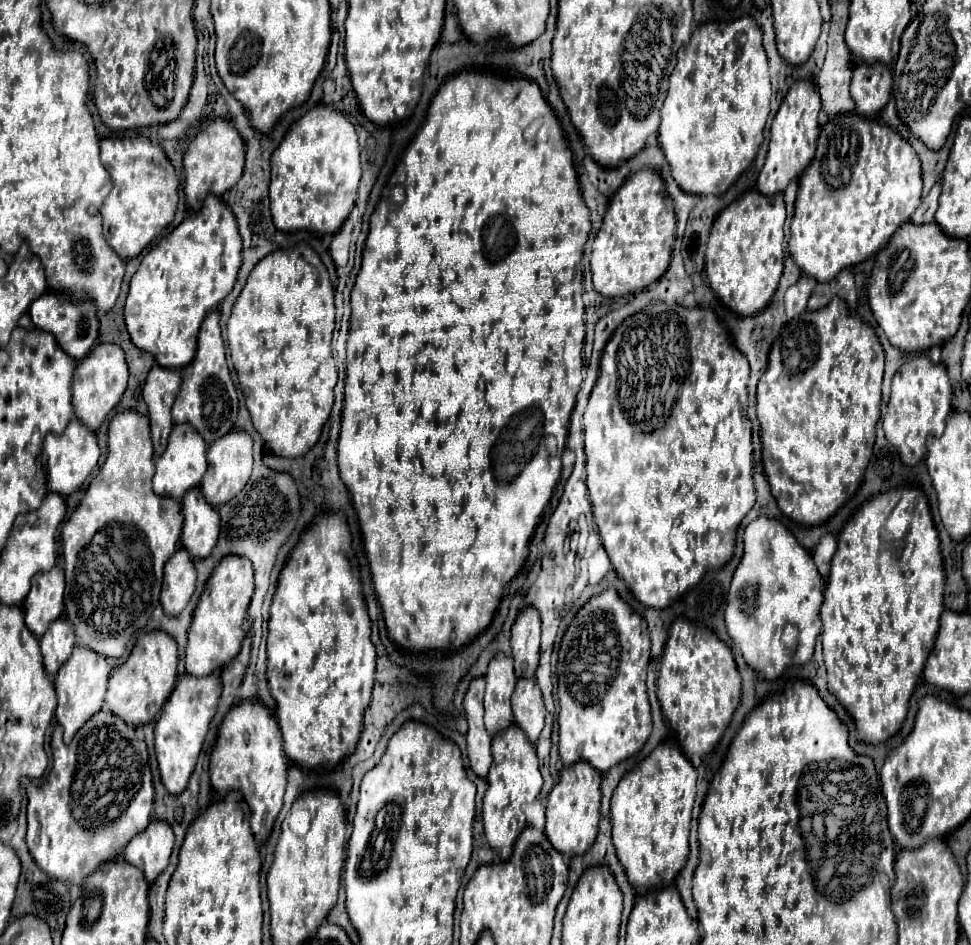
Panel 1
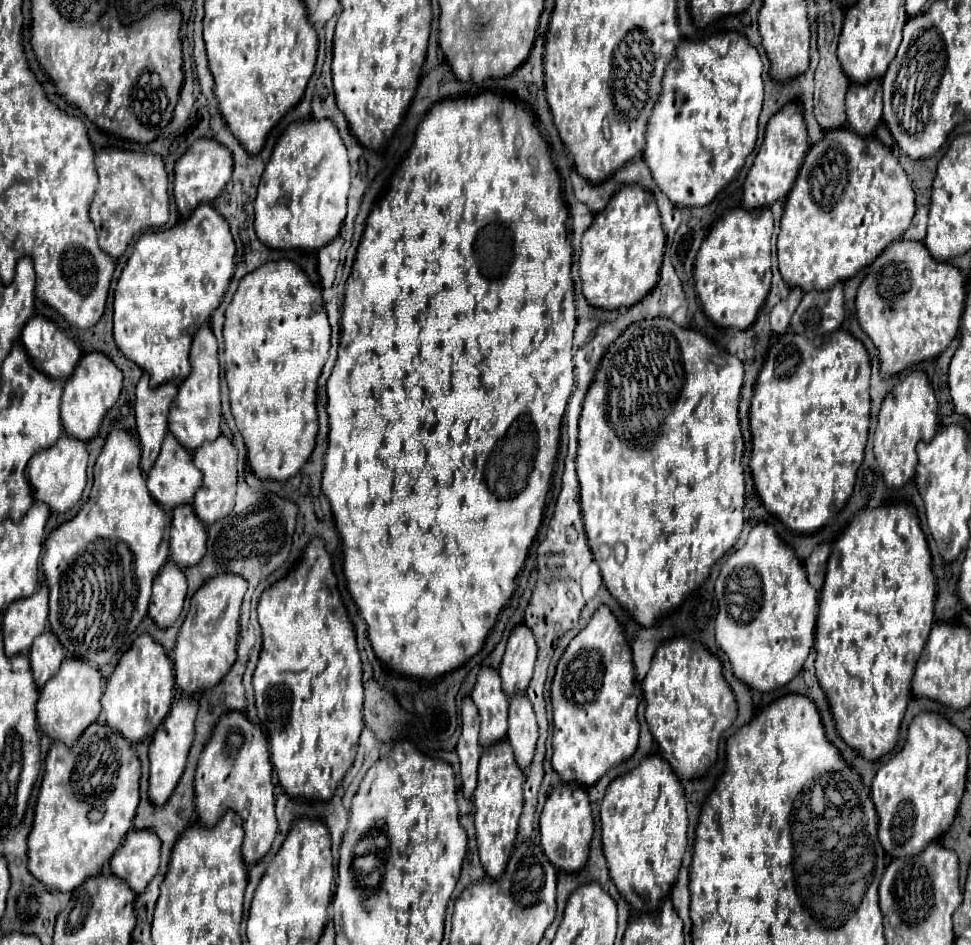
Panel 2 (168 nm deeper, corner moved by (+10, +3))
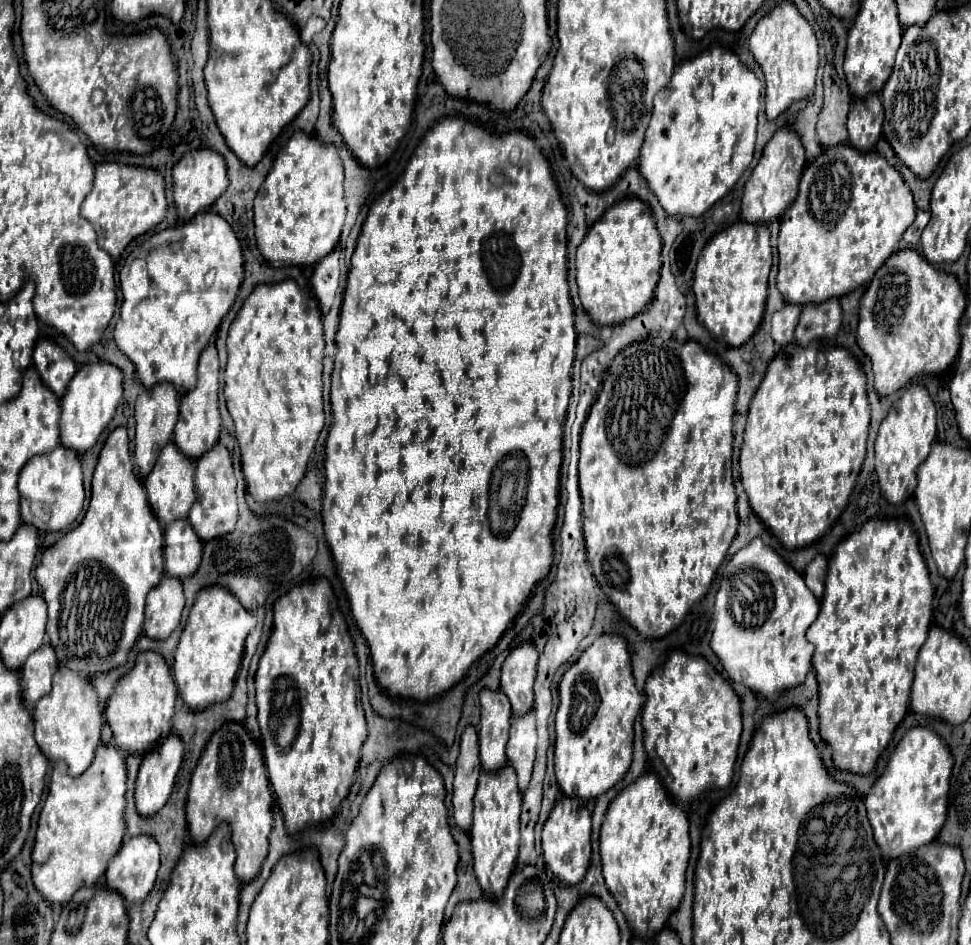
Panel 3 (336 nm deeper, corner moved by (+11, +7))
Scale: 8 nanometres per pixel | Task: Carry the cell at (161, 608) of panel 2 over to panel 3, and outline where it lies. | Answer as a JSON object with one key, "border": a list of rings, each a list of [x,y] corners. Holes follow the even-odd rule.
{"border":[[[165,575],[157,587],[151,589],[145,605],[143,631],[149,639],[167,639],[181,621],[185,605],[181,581]]]}

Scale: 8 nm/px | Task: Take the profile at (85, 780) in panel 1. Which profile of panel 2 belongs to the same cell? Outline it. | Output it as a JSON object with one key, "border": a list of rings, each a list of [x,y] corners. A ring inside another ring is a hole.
{"border":[[[94,721],[94,725],[88,725],[86,727],[86,733],[82,733],[82,737],[78,737],[78,741],[74,741],[74,745],[70,749],[66,749],[66,745],[52,745],[50,751],[48,751],[48,757],[46,757],[46,767],[44,767],[44,779],[42,779],[42,785],[40,785],[40,793],[38,793],[38,801],[36,801],[36,809],[34,809],[34,821],[32,821],[32,831],[28,835],[28,869],[30,873],[42,881],[48,889],[52,891],[74,891],[76,887],[80,887],[90,875],[98,875],[104,867],[104,863],[114,855],[114,851],[122,845],[122,839],[126,837],[126,833],[132,829],[132,821],[136,817],[136,807],[140,803],[140,761],[134,753],[134,747],[130,741],[126,741],[118,731],[110,729],[108,725],[100,725],[98,721]],[[92,809],[100,811],[100,819],[92,821],[90,819],[90,813]]]}

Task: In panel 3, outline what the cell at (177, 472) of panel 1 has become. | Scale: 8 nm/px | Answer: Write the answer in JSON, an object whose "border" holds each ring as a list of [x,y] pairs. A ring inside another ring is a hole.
{"border":[[[169,443],[153,467],[153,471],[145,477],[145,491],[147,491],[147,501],[155,513],[155,517],[161,521],[159,525],[167,529],[175,519],[187,517],[189,509],[193,507],[193,501],[197,499],[195,493],[195,481],[193,481],[193,463],[179,453],[179,449]]]}

